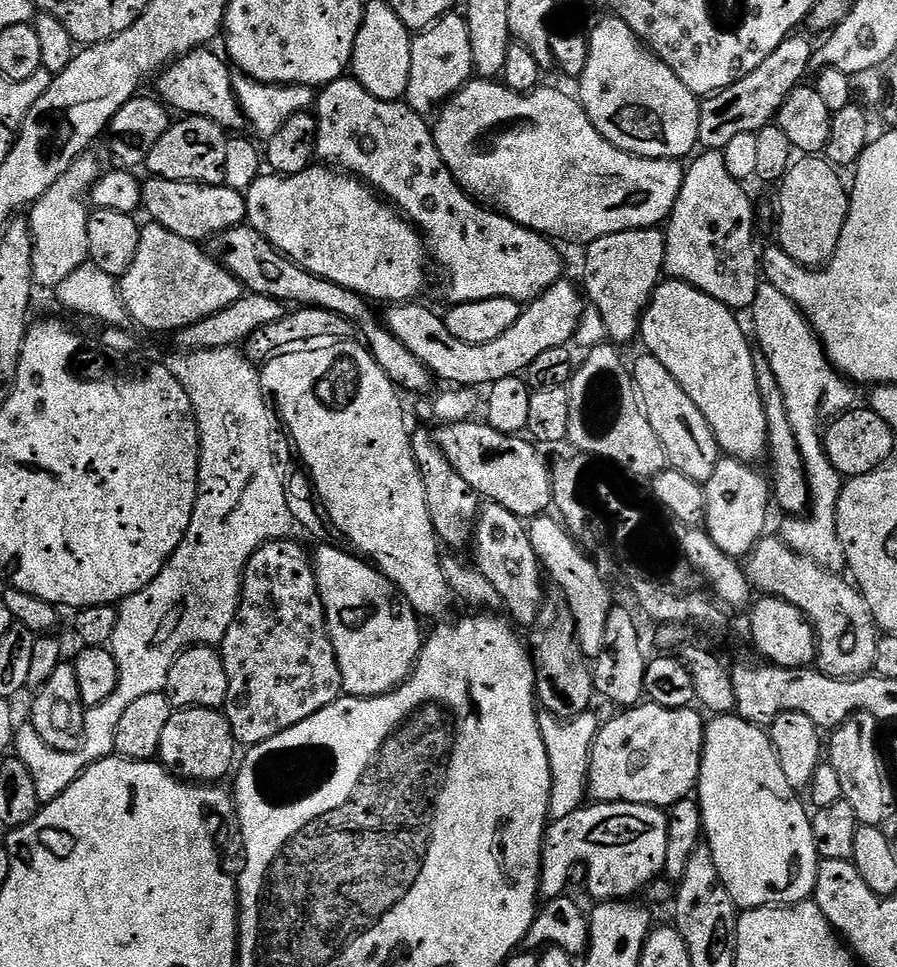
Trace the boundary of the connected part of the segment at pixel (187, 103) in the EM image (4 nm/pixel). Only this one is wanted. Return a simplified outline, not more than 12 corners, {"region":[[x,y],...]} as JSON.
{"region":[[207,47],[173,60],[155,95],[185,117],[243,129],[233,73]]}

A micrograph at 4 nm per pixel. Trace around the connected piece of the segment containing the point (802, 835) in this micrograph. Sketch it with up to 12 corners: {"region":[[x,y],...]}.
{"region":[[704,729],[703,839],[737,909],[816,890],[809,809],[771,735]]}

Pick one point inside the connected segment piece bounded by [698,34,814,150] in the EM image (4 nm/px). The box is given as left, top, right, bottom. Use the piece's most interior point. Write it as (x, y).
(746, 106)

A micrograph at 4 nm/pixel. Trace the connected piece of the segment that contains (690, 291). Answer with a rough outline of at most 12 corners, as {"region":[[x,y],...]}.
{"region":[[681,280],[639,339],[725,457],[765,459],[768,411],[737,313]]}

